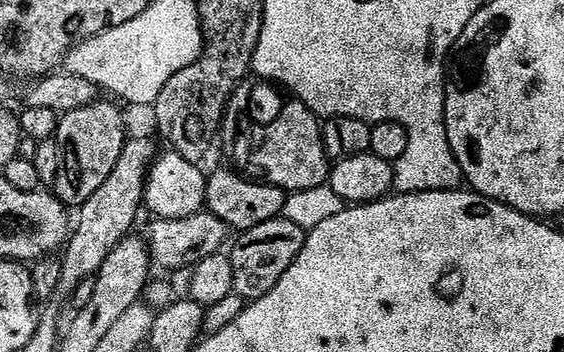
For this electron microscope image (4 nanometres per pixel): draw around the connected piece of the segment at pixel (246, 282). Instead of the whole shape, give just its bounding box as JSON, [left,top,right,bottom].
[229,217,308,301]

